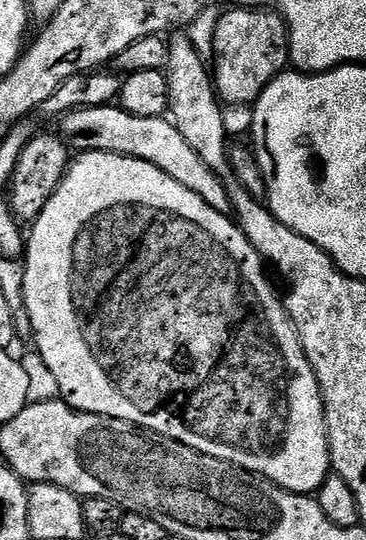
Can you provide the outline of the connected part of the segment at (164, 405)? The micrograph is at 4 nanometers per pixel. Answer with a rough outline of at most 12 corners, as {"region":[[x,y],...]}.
{"region":[[88,150],[29,227],[61,401],[313,495],[314,369],[233,217]]}

